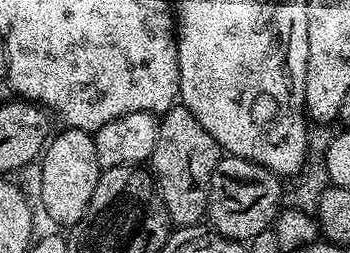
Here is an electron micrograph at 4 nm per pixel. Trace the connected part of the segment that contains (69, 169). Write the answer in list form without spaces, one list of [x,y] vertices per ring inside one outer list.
[[[69,127],[60,131],[64,132],[57,131],[51,137],[42,156],[44,165],[40,168],[40,200],[44,203],[45,214],[54,223],[71,226],[82,218],[94,194],[94,186],[98,186],[102,169],[98,162],[93,133]]]

